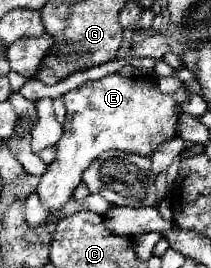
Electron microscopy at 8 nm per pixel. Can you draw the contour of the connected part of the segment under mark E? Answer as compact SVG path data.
M111 73L97 81L87 81L81 87L65 93L63 103L67 109L67 119L63 125L63 137L57 143L57 159L47 167L47 173L41 177L41 183L37 187L37 195L49 211L49 221L59 221L57 215L61 215L63 205L73 197L73 191L81 183L81 173L105 149L125 149L125 151L135 151L141 155L153 155L157 145L173 139L175 125L181 115L181 101L185 101L187 97L189 97L189 93L185 89L181 89L179 93L173 93L173 95L163 95L163 93L159 93L157 83L153 79L125 77L121 73Z

